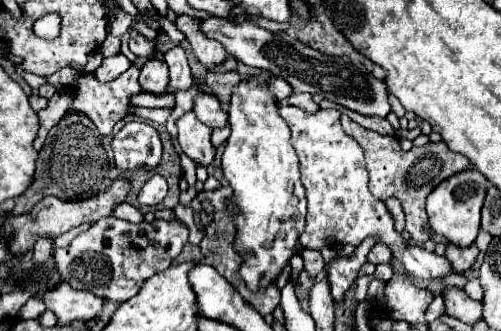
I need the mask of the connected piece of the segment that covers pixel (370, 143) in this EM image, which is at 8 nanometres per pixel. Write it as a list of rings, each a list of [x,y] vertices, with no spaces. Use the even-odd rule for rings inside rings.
[[[342,114],[342,126],[346,130],[346,134],[350,134],[352,138],[356,138],[360,142],[360,146],[366,152],[366,160],[368,160],[368,174],[370,174],[370,192],[378,198],[378,200],[388,200],[388,196],[398,196],[398,200],[402,202],[404,214],[406,214],[406,230],[410,232],[414,242],[424,242],[428,236],[424,234],[424,224],[428,222],[428,216],[424,216],[424,202],[426,196],[446,178],[450,178],[452,174],[464,172],[470,166],[468,158],[464,158],[462,154],[452,152],[442,140],[440,142],[428,142],[424,146],[412,146],[408,152],[404,152],[398,144],[396,136],[382,136],[374,130],[368,130],[360,124],[356,124],[354,120],[350,120],[346,114]]]

